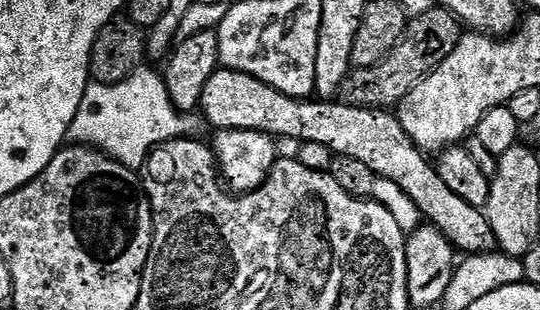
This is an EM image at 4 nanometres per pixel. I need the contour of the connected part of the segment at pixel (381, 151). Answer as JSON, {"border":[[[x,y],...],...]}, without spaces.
{"border":[[[225,66],[205,81],[205,89],[201,92],[199,111],[204,124],[207,123],[215,131],[260,131],[262,135],[272,137],[293,137],[299,144],[316,143],[325,145],[325,149],[331,151],[332,156],[343,156],[361,161],[367,165],[372,173],[385,181],[393,181],[393,185],[401,185],[401,189],[414,201],[420,216],[430,226],[433,226],[448,239],[456,252],[464,256],[489,254],[496,250],[497,244],[493,225],[489,225],[486,214],[480,208],[469,205],[463,197],[457,197],[445,181],[441,181],[438,166],[431,165],[425,160],[424,152],[420,151],[415,143],[401,129],[401,121],[390,110],[372,109],[369,107],[357,107],[346,101],[314,101],[310,98],[295,99],[291,95],[281,93],[273,89],[273,85],[265,85],[257,77],[249,73],[234,71]]]}

